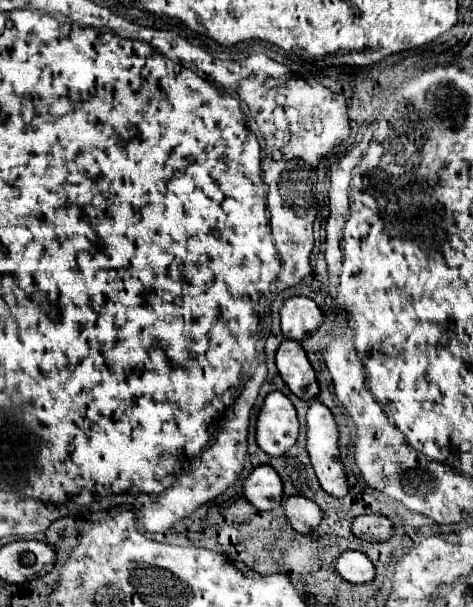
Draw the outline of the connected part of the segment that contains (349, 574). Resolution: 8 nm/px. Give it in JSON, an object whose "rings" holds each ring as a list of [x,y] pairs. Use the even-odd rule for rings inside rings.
{"rings":[[[344,551],[336,561],[334,561],[336,573],[348,581],[348,583],[368,583],[374,579],[374,565],[372,561],[360,553],[360,551]]]}

